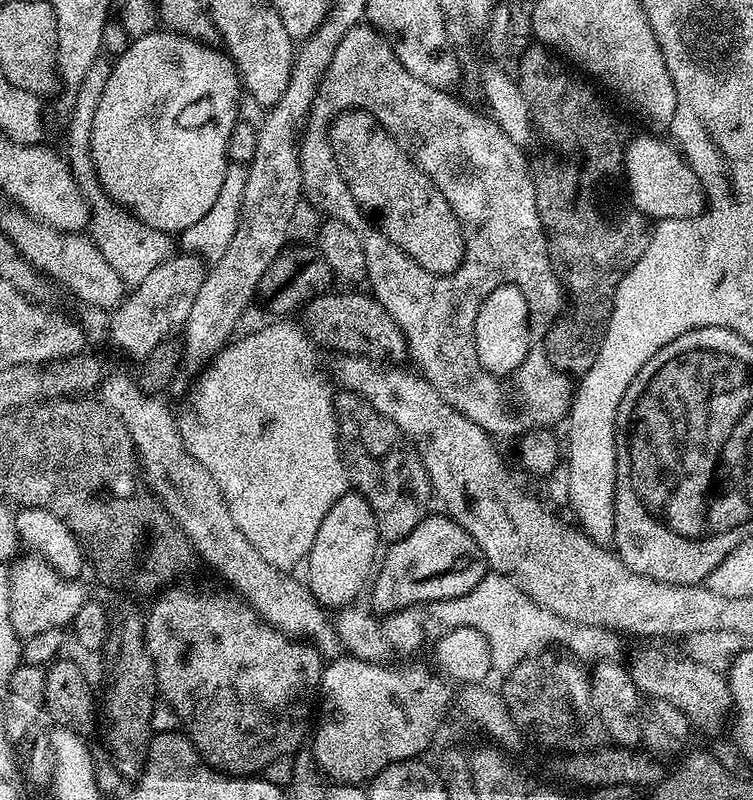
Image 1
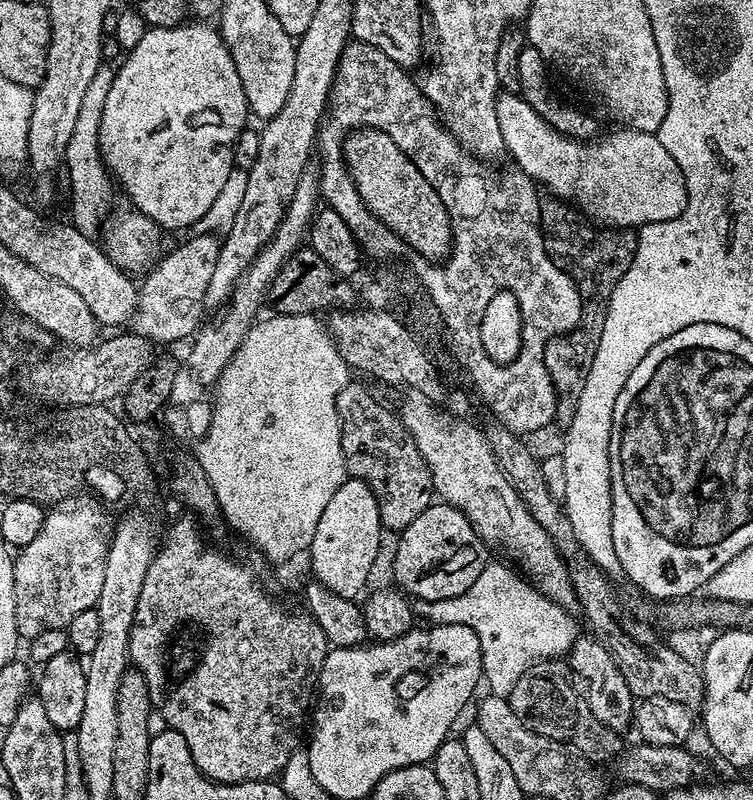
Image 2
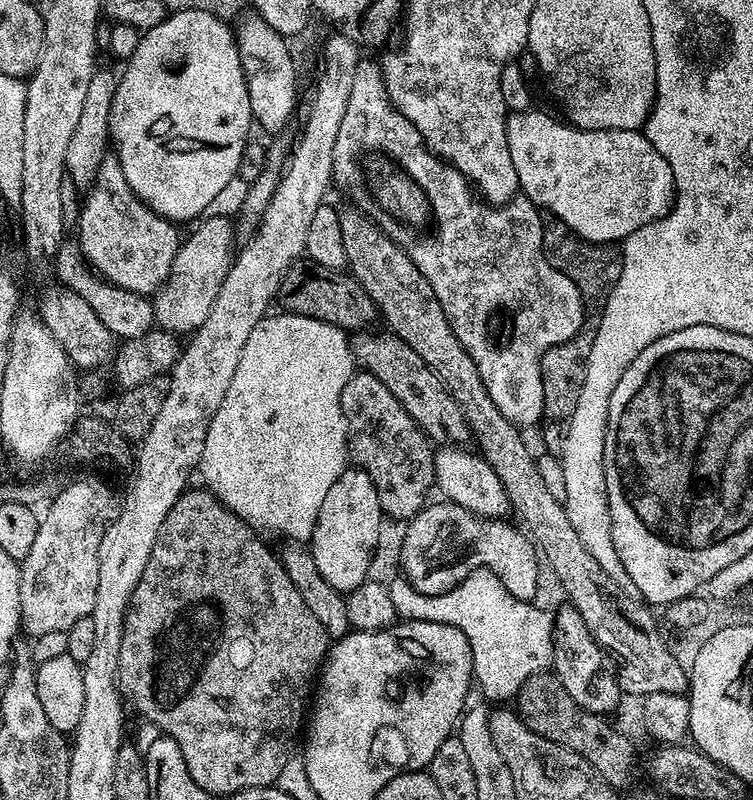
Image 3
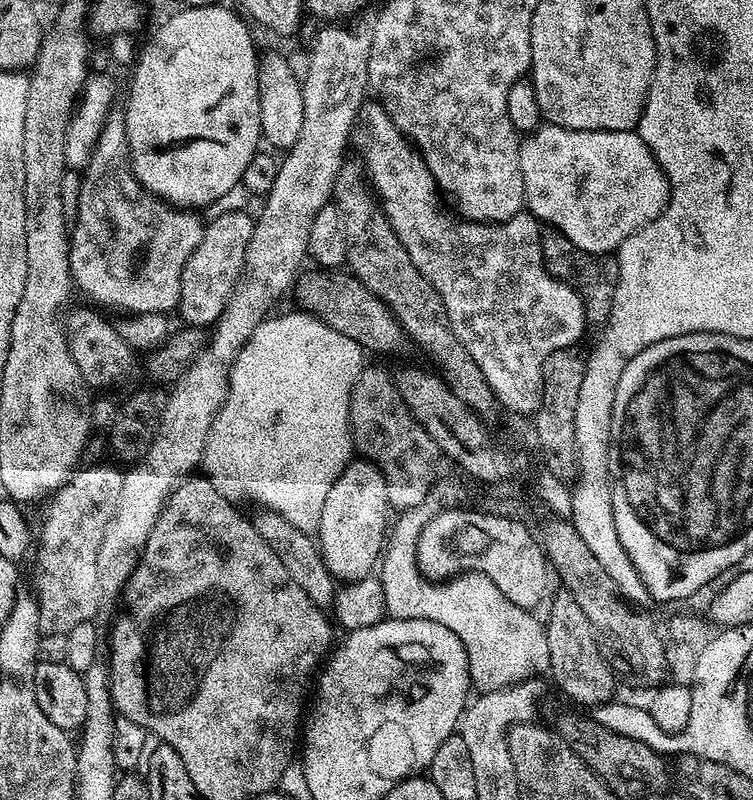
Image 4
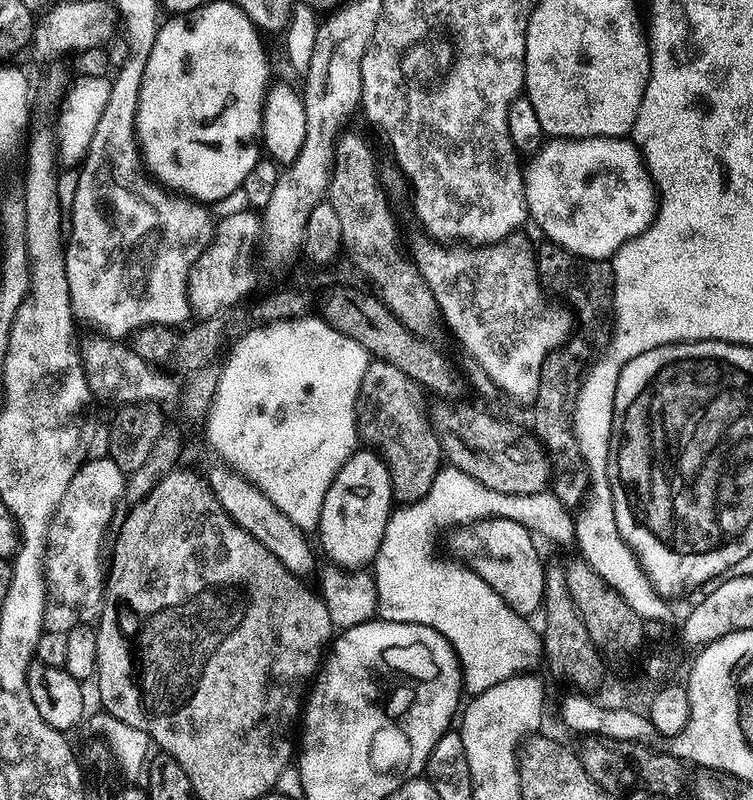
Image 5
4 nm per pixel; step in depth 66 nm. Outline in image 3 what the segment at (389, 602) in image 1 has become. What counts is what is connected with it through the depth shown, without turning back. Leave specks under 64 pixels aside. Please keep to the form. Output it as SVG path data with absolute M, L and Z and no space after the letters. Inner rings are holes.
M451 502L429 503L421 508L420 513L407 521L404 532L404 541L400 544L400 564L404 567L403 579L411 584L415 592L424 596L440 596L444 592L451 592L470 575L489 568L494 575L514 594L514 598L535 601L536 591L540 588L540 564L538 548L535 543L519 527L511 528L508 522L492 522L488 532L480 528L481 517L476 516L470 510Z

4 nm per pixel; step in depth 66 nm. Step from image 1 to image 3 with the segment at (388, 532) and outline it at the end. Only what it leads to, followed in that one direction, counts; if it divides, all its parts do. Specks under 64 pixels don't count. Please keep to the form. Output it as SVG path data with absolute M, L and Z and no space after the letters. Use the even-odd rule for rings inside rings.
M363 370L353 371L346 386L342 386L340 409L348 429L351 463L370 474L381 513L387 519L389 516L401 522L413 520L425 507L428 491L433 491L436 483L436 462L428 437L421 432L414 418L406 414L398 398L394 398L374 374Z

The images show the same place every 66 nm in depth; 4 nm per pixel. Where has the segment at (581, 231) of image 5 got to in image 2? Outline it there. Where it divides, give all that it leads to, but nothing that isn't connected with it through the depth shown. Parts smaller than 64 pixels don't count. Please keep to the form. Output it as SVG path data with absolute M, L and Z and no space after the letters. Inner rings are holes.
M504 90L497 95L495 102L495 109L497 111L498 130L502 133L502 140L504 149L507 155L511 155L513 162L517 169L523 171L531 177L531 179L542 188L543 186L550 189L547 190L551 195L558 198L572 199L582 202L585 209L592 212L594 216L602 218L602 220L608 220L608 222L620 222L620 224L628 224L628 222L644 222L644 220L654 220L655 222L676 220L685 210L685 206L688 204L688 191L685 188L684 175L681 174L681 168L678 166L674 158L671 157L670 152L662 146L662 142L655 136L653 132L635 131L632 128L618 128L615 129L611 135L608 134L604 137L601 135L599 138L594 138L587 141L579 141L575 137L569 137L563 132L558 131L556 128L546 123L537 111L534 110L528 102L524 100L524 97L517 94L512 90Z

